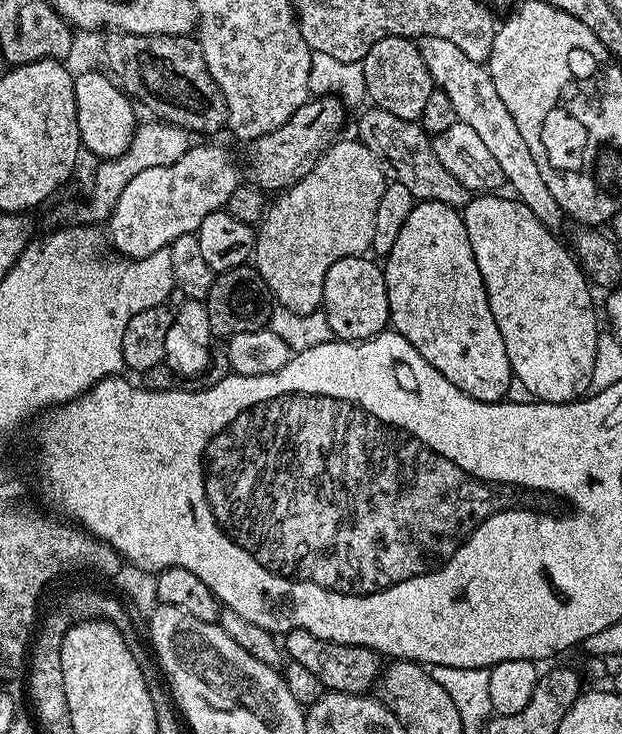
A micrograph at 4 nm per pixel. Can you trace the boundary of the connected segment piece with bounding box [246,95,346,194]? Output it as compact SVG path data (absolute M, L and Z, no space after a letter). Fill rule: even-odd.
M317 95L310 98L298 110L294 110L294 114L282 126L278 126L278 130L274 130L270 134L262 134L258 139L251 141L247 145L248 148L248 168L246 164L246 172L250 175L251 183L258 188L263 188L265 193L279 194L285 188L292 188L298 182L302 182L302 178L306 178L306 174L310 174L310 170L314 170L316 163L332 148L337 140L341 139L344 128L344 112L346 105L337 95Z

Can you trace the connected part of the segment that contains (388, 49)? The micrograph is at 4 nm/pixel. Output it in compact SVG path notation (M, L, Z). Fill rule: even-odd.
M407 36L382 38L378 42L374 42L374 46L370 46L362 63L365 72L367 99L375 107L394 114L394 118L419 121L434 85L417 41Z

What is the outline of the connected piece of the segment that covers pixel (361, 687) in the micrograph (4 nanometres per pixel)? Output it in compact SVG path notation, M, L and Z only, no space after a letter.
M290 630L283 637L282 648L291 663L310 670L310 674L314 674L314 678L318 678L318 682L322 682L325 690L330 692L345 692L355 696L371 693L382 671L381 653L375 652L373 648L330 642L310 634L310 630Z

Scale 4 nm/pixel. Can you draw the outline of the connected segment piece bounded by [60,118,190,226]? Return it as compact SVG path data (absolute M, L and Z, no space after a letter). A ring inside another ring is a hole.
M159 118L149 119L149 124L137 123L132 144L121 156L114 160L97 163L96 173L92 176L92 196L85 200L68 200L61 206L64 215L63 223L68 226L100 226L111 216L122 190L130 183L130 178L150 170L150 166L170 166L176 162L190 146L189 133L174 124L166 124Z

